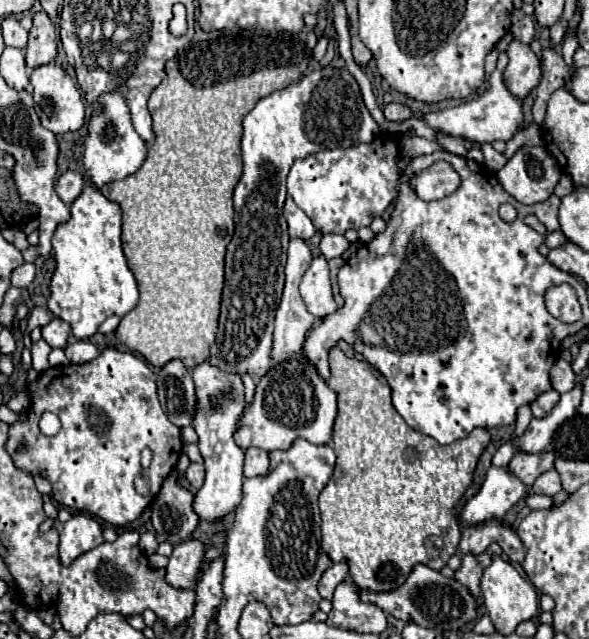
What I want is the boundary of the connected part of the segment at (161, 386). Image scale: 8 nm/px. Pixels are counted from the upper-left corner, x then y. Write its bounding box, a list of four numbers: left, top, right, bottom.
[156,360,196,428]

